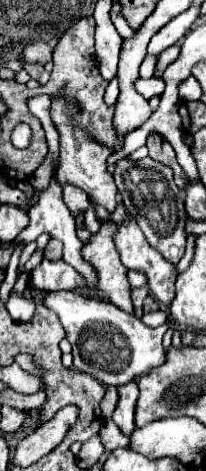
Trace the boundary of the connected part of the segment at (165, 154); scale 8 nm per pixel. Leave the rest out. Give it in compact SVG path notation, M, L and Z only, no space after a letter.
M151 135L147 139L147 147L149 147L149 157L153 157L153 159L157 159L157 161L161 161L173 169L173 173L177 175L177 185L183 189L187 185L187 177L185 177L183 169L179 167L177 159L175 159L175 151L169 145L169 141L163 139L161 135Z

